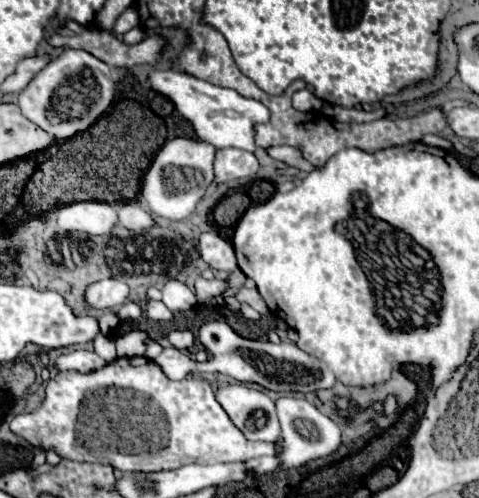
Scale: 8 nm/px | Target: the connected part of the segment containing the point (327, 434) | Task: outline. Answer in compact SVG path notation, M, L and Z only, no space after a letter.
M295 397L277 399L277 415L279 415L279 423L281 423L281 435L277 441L279 451L277 451L277 455L261 457L257 461L249 461L247 467L255 473L275 471L277 465L285 467L285 469L303 467L309 461L327 457L329 453L337 451L337 447L341 445L341 429L329 417L325 417L315 405L311 405L305 399L295 399Z

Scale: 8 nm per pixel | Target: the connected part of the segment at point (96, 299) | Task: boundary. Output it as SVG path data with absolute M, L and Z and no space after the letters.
M103 279L87 289L87 303L93 309L115 309L123 305L129 297L129 287L117 279Z

